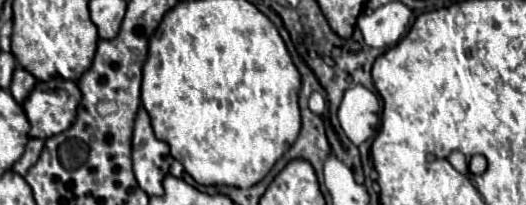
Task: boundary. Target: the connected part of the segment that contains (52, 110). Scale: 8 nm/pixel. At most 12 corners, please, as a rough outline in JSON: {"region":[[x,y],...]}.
{"region":[[74,81],[38,83],[24,103],[30,137],[48,139],[76,119]]}

